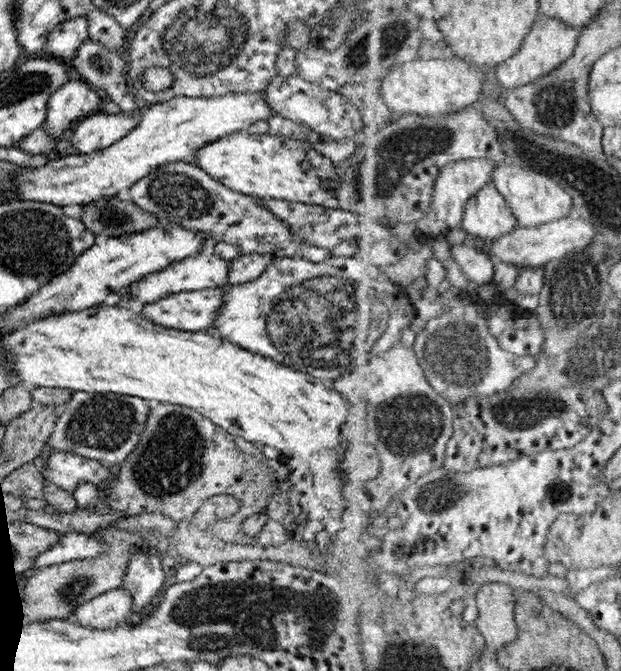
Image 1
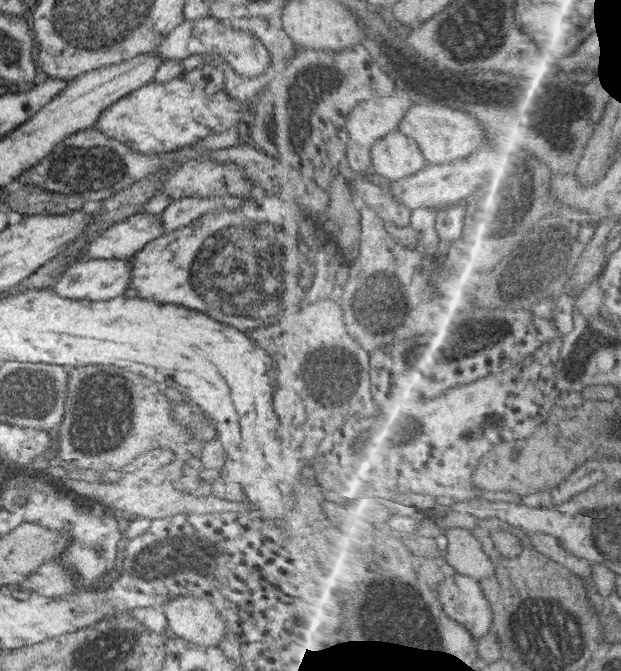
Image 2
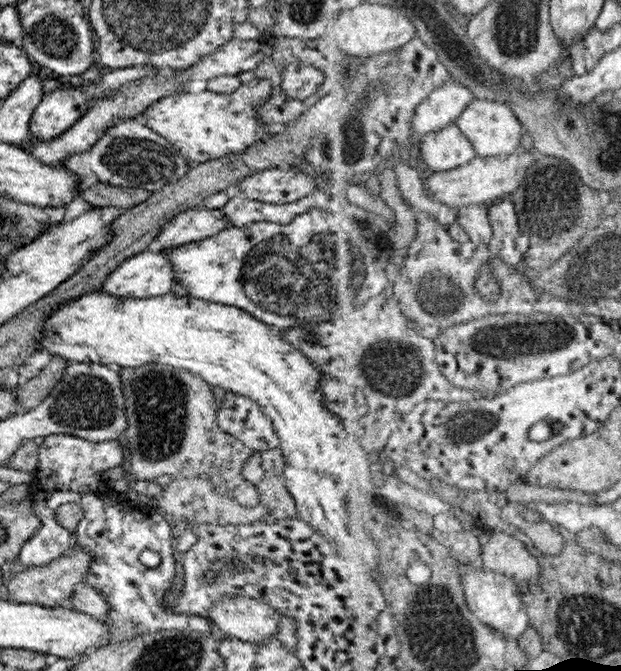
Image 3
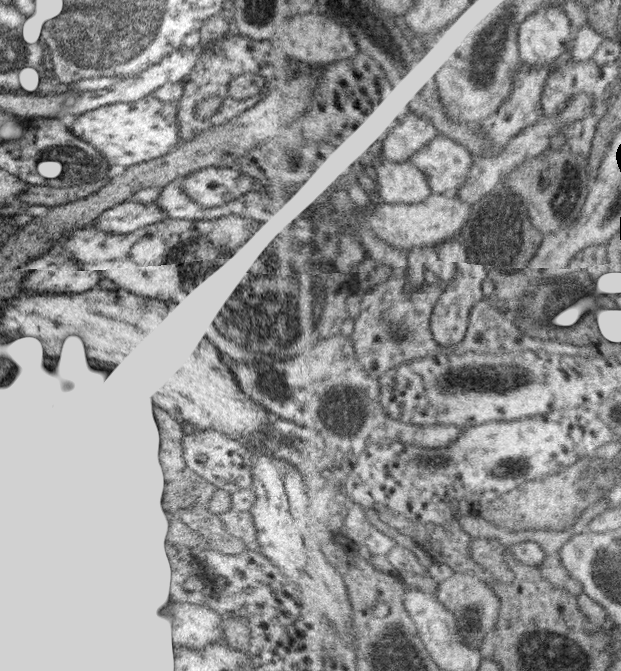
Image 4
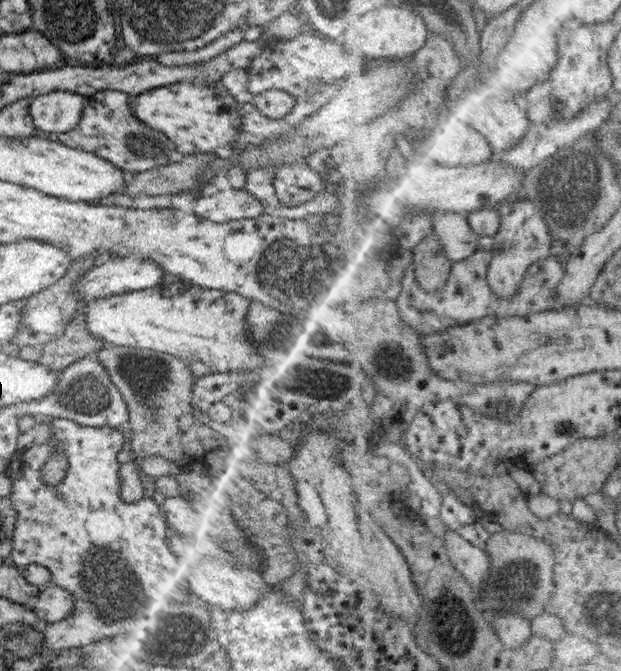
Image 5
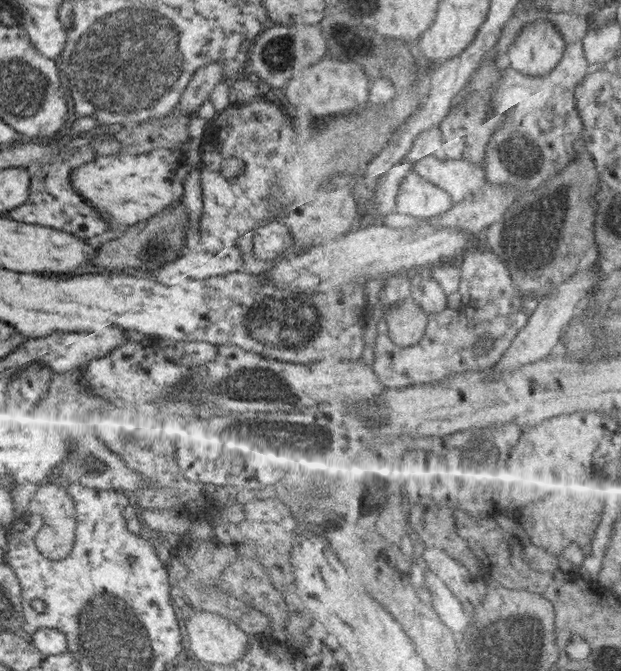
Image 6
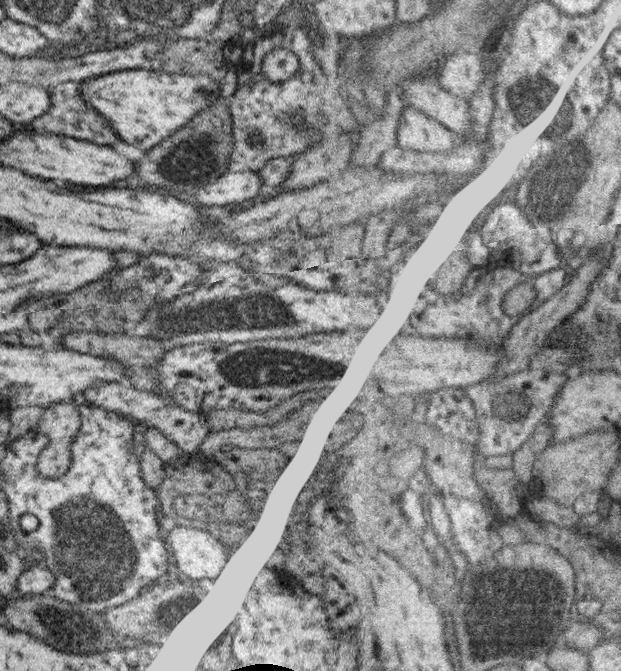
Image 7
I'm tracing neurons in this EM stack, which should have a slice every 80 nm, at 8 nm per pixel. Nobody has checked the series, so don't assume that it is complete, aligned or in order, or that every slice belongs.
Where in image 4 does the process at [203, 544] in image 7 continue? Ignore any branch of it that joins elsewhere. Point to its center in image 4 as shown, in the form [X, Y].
[184, 625]

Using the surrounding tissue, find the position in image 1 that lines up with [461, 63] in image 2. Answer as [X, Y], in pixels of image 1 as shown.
[546, 130]

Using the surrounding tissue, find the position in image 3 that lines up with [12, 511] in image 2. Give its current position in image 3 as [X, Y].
[60, 523]

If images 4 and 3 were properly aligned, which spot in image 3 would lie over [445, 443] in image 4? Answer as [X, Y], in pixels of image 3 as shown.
[494, 404]

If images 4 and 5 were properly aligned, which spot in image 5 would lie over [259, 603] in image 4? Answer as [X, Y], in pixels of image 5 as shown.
[309, 572]

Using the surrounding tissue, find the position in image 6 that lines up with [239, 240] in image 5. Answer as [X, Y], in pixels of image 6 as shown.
[215, 297]

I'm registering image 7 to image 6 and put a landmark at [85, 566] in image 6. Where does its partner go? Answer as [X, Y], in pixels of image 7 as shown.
[82, 485]

